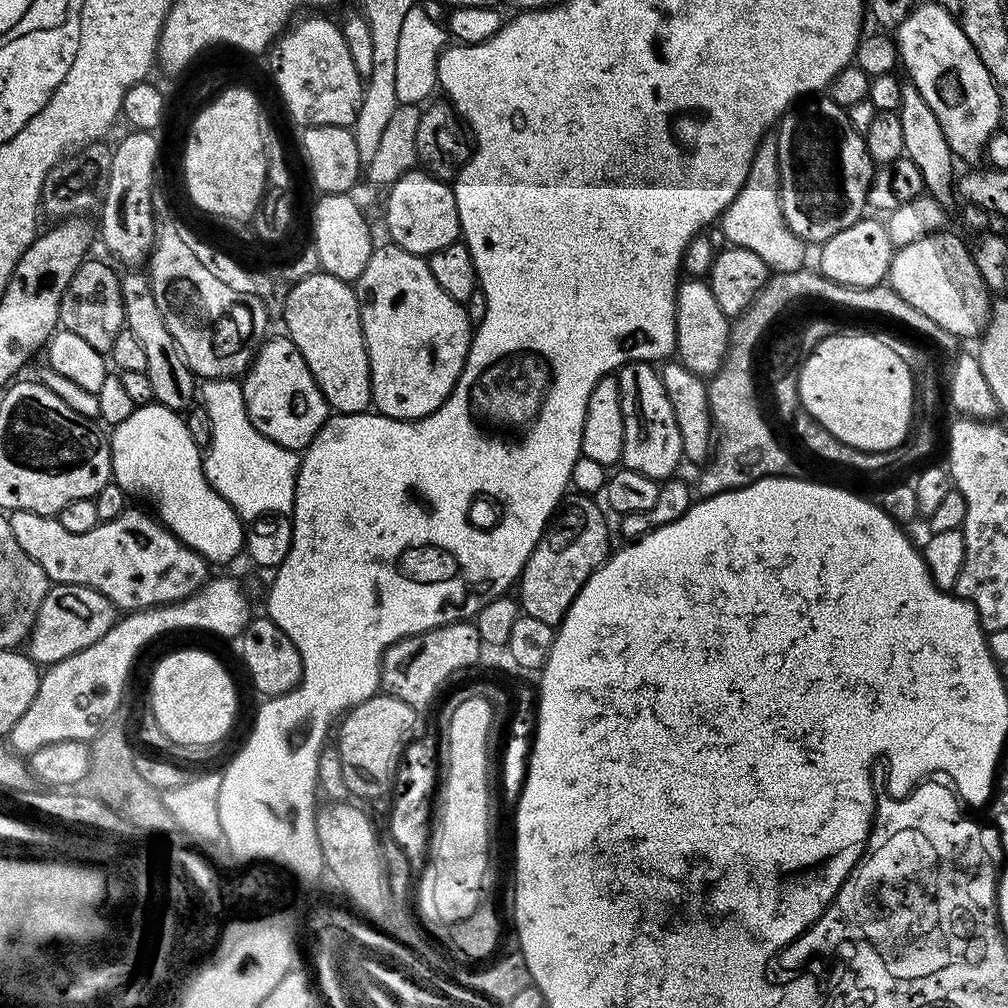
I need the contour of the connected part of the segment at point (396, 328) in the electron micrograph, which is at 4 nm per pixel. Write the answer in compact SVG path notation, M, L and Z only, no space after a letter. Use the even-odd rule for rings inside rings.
M385 242L381 248L380 245L373 247L370 262L366 262L366 270L362 270L362 274L354 282L354 287L356 289L356 301L360 303L360 321L368 351L368 365L372 375L372 402L375 411L381 416L389 416L395 420L420 420L431 412L437 412L442 406L442 402L446 402L446 398L454 390L454 386L464 369L464 363L468 357L468 348L472 344L474 328L471 323L468 325L468 312L464 309L467 307L461 301L450 298L450 294L446 294L446 290L442 290L442 286L438 286L434 274L430 274L430 266L425 257L402 250L398 245L391 242Z

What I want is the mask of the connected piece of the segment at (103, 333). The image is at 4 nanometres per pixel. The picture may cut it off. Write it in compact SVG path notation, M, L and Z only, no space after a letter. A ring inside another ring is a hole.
M85 258L80 263L78 270L74 270L74 278L70 278L70 286L66 286L66 294L62 294L59 327L78 334L78 338L94 346L94 350L108 354L114 346L114 338L126 328L120 276L110 265L92 259Z

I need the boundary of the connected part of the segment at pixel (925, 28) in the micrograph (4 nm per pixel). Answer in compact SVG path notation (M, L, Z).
M920 2L895 29L894 39L899 63L908 71L907 79L938 118L952 155L960 160L981 159L988 140L1002 124L1000 95L990 70L986 70L965 34L963 23L938 2Z

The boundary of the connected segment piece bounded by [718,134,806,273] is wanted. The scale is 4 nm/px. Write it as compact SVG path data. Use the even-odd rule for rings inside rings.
M769 134L760 141L756 151L756 159L750 166L746 182L738 192L734 202L730 204L718 221L718 228L724 231L727 243L734 248L751 250L768 264L773 273L796 272L805 267L805 241L798 238L790 230L786 218L782 214L780 201L780 163L778 162L778 146L775 135Z

